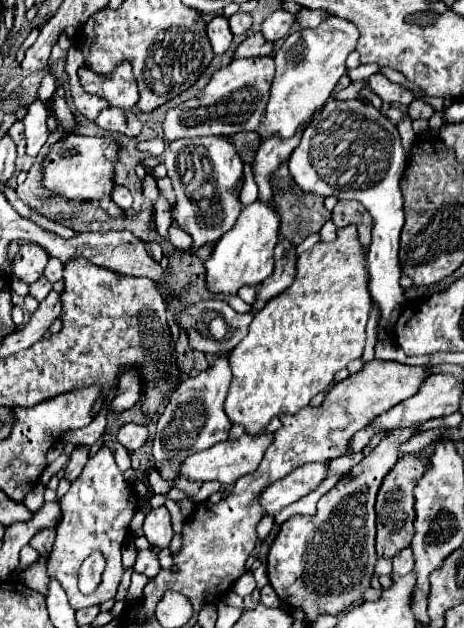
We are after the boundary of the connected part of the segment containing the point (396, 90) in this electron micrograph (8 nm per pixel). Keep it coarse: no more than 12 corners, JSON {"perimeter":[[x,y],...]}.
{"perimeter":[[380,73],[368,79],[384,103],[410,105],[412,95]]}

